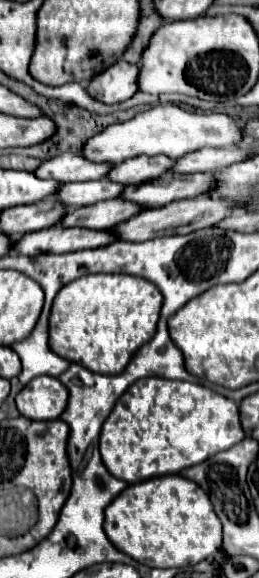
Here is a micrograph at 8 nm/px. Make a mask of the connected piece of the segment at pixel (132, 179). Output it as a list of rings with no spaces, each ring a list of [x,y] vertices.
[[[137,156],[113,166],[107,178],[111,182],[121,182],[125,186],[141,184],[141,182],[147,182],[149,178],[159,178],[161,174],[169,172],[171,166],[173,166],[173,160],[167,156]]]

